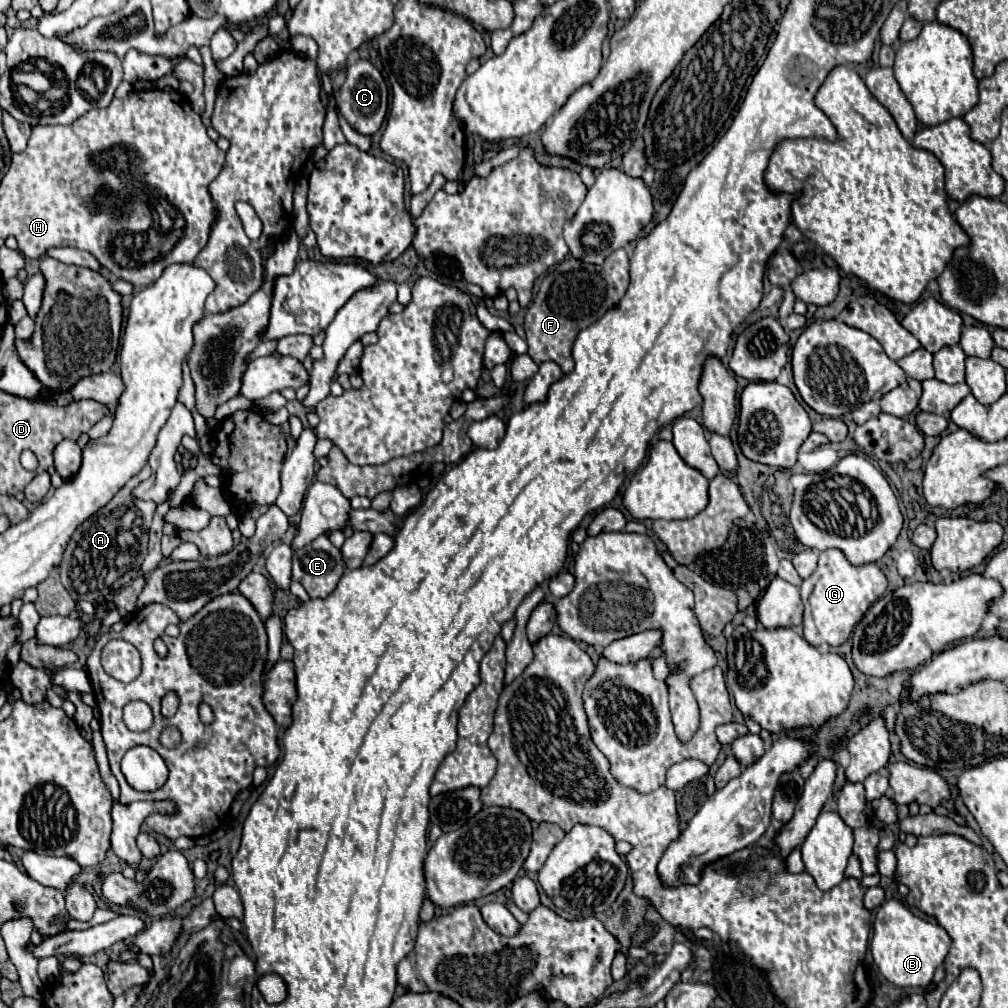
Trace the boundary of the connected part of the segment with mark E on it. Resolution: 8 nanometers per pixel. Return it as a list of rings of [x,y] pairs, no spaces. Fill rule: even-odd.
[[[318,536],[312,544],[294,552],[292,578],[300,580],[310,598],[330,596],[344,572],[346,562],[342,552],[328,536]]]

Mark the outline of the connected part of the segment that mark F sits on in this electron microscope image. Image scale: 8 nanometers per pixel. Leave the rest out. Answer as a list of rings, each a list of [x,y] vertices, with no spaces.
[[[624,248],[614,250],[604,264],[586,264],[576,258],[566,258],[556,268],[552,268],[546,278],[542,280],[536,300],[528,306],[524,330],[528,342],[528,356],[542,364],[546,360],[554,360],[560,364],[562,372],[572,372],[572,344],[580,330],[588,324],[596,322],[604,312],[608,312],[618,300],[624,296],[630,284],[630,270],[628,270],[628,254]]]

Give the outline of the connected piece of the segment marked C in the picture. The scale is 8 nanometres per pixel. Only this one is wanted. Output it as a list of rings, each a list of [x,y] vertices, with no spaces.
[[[360,58],[346,68],[346,82],[340,88],[338,106],[340,106],[342,116],[346,118],[346,122],[356,132],[372,136],[380,130],[380,126],[386,118],[386,112],[388,112],[388,86],[386,86],[382,74],[378,72],[378,68],[370,60]]]

